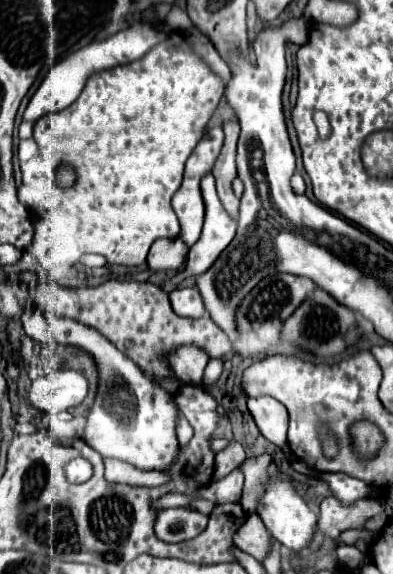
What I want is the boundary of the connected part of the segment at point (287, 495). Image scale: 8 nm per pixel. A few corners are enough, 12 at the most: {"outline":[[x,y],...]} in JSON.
{"outline":[[270,478],[258,514],[272,538],[300,552],[318,516],[290,482]]}

